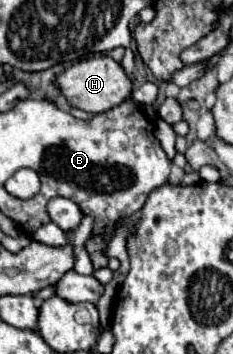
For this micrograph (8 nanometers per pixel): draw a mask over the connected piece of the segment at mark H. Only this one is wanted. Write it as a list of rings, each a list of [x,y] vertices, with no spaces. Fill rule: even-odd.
[[[109,55],[91,57],[91,59],[71,65],[69,69],[65,69],[63,73],[59,73],[55,77],[55,87],[65,95],[65,99],[69,101],[71,107],[87,111],[91,115],[105,113],[111,107],[123,103],[131,95],[131,89],[133,89],[123,67],[117,61],[113,61]]]

